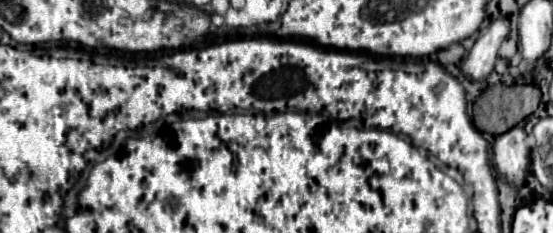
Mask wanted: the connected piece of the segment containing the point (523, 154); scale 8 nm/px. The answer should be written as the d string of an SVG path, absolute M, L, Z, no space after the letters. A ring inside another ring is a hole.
M522 125L496 137L494 165L508 183L524 183L526 169L530 165L530 149L526 147L526 131Z

